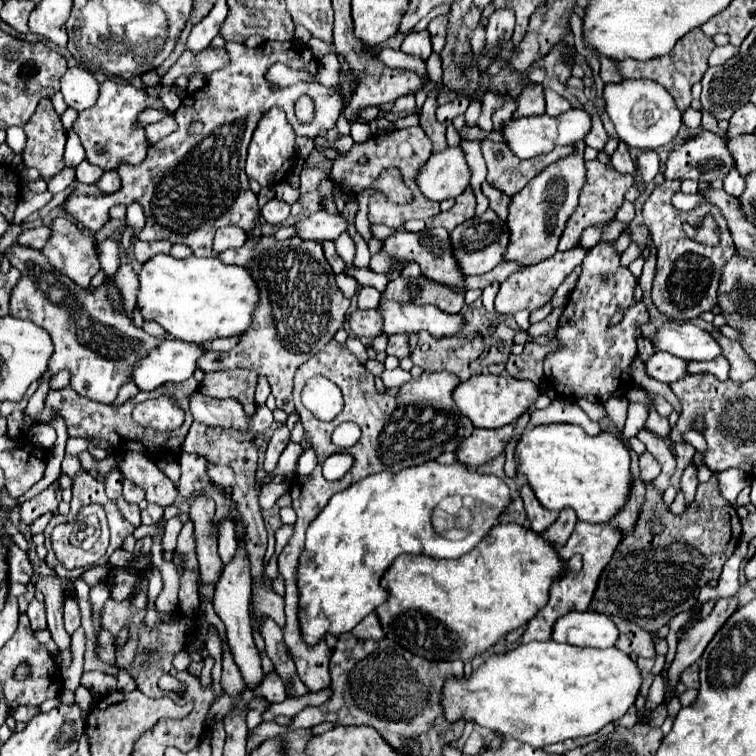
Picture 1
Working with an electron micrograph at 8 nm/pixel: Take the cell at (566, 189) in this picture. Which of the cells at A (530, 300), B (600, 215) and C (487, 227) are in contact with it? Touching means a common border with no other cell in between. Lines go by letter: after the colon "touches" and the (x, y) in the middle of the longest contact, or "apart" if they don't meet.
A: touches (542, 260)
B: touches (576, 206)
C: touches (509, 239)

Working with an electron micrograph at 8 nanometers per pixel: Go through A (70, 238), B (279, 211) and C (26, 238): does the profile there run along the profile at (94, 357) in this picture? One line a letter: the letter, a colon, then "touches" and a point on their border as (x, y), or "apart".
A: touches (60, 271)
B: apart
C: touches (27, 246)

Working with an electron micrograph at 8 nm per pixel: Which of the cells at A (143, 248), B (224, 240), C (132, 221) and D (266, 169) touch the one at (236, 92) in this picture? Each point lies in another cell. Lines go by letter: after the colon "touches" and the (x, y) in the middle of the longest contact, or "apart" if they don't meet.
A: touches (164, 240)
B: touches (224, 226)
C: touches (140, 205)
D: touches (249, 143)

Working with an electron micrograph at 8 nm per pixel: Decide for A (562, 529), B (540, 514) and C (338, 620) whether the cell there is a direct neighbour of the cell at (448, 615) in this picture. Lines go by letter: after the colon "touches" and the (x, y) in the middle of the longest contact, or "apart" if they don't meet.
A: touches (548, 541)
B: touches (535, 531)
C: touches (426, 555)

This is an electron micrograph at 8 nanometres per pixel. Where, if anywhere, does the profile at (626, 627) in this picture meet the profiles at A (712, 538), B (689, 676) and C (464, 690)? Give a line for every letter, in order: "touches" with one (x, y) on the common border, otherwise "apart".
A: touches (632, 622)
B: apart
C: touches (617, 638)

